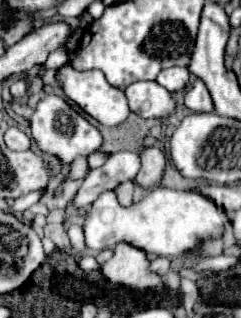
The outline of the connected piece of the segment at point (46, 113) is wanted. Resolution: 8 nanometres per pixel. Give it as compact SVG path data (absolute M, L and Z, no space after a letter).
M53 94L45 96L37 104L31 116L31 136L43 152L55 156L61 164L71 164L77 156L91 156L103 144L101 132L95 126L91 126L79 112L75 112L61 96Z

